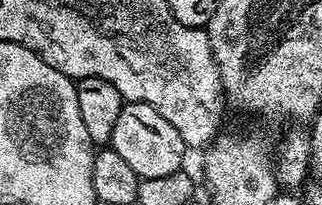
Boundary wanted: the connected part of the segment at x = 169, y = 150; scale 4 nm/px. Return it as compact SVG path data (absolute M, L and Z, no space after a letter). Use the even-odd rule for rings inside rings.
M125 103L124 109L118 114L118 122L114 125L110 146L138 174L141 180L163 178L165 174L181 171L184 165L186 145L182 134L154 110L149 104Z

